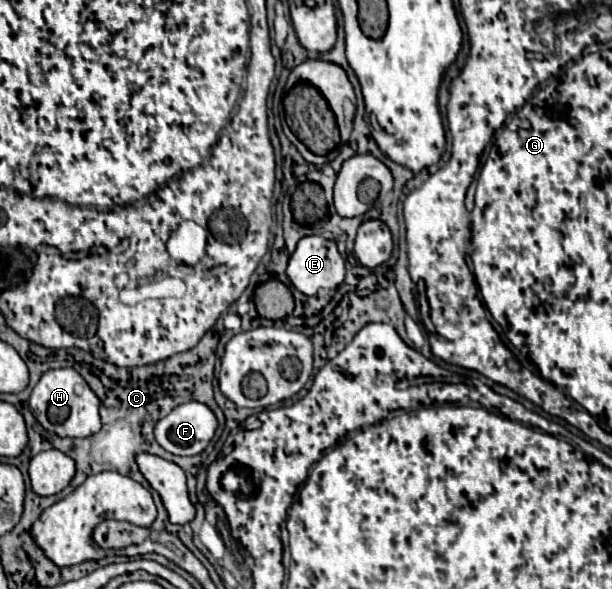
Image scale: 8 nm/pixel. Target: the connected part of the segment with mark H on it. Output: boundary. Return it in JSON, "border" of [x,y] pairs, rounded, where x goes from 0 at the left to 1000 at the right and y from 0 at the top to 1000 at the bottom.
{"border":[[[116,623],[80,626],[77,633],[70,633],[47,674],[47,694],[54,698],[57,711],[77,732],[93,735],[96,742],[145,742],[158,735],[165,728],[162,688],[165,681],[149,664],[142,647]]]}

